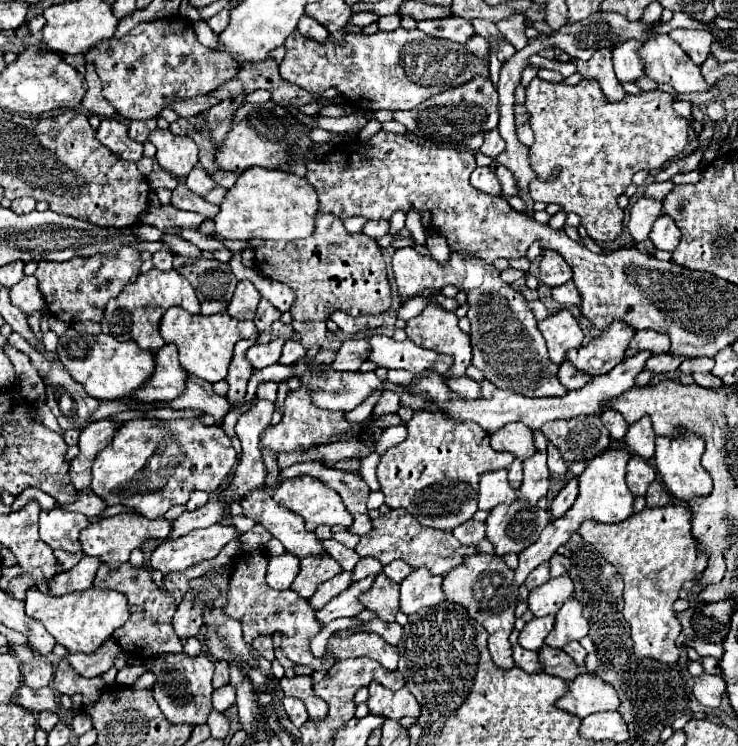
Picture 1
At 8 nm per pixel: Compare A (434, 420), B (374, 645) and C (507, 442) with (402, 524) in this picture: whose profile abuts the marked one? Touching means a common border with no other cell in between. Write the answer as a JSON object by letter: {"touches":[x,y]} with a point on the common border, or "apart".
{"A":{"touches":[419,522]},"B":"apart","C":"apart"}

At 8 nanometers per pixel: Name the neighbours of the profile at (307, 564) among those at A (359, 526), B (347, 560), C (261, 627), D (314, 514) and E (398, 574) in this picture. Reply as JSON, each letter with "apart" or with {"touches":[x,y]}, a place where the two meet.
{"A":"apart","B":{"touches":[335,560]},"C":{"touches":[298,594]},"D":"apart","E":"apart"}

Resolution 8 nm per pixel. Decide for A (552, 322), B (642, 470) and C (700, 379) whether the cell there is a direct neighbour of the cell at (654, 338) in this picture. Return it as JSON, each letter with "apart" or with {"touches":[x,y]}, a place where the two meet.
{"A":"apart","B":"apart","C":"apart"}

